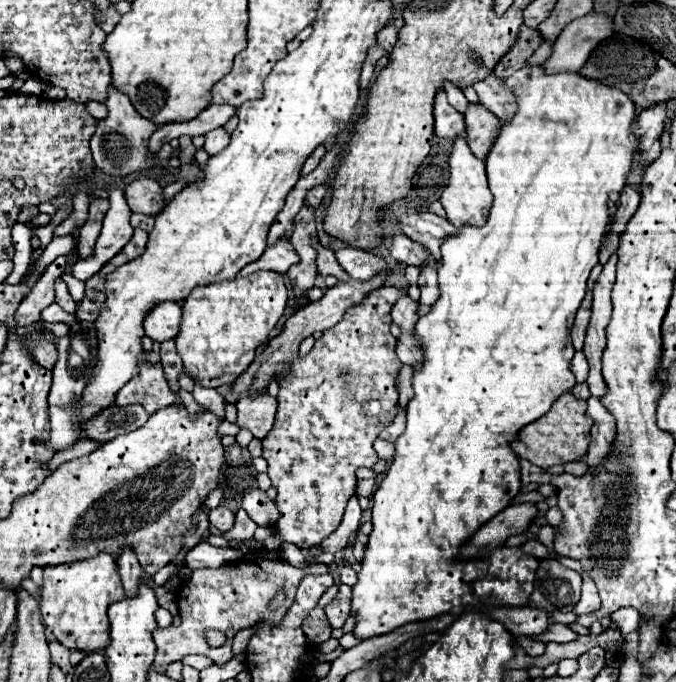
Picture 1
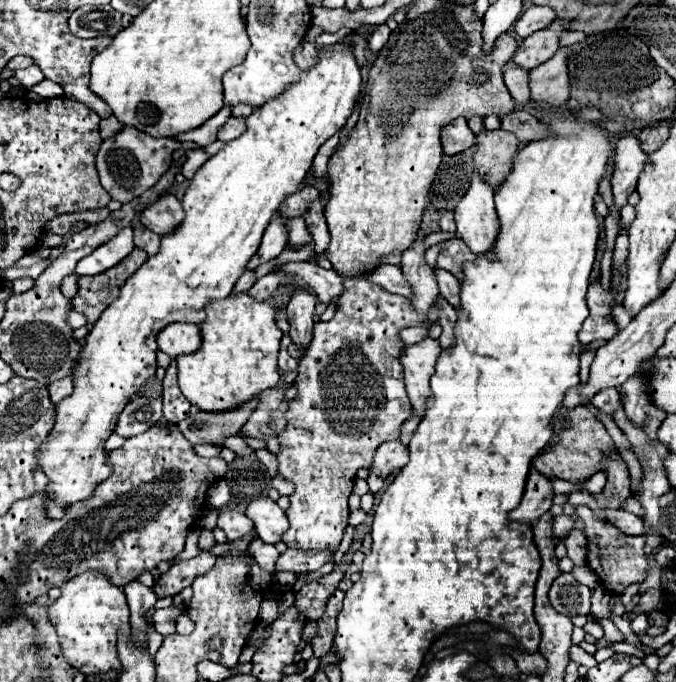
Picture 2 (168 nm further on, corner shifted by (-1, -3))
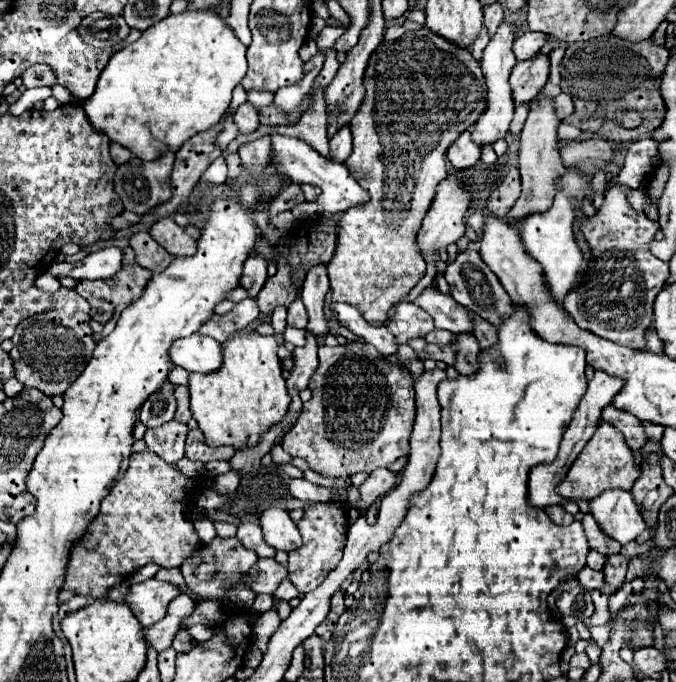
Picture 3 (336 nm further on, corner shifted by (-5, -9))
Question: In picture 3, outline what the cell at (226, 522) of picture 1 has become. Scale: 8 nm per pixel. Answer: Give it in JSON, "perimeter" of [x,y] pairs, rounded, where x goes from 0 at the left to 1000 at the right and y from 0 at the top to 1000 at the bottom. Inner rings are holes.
{"perimeter":[[[361,765],[352,774],[352,792],[367,801],[370,806],[376,806],[385,818],[405,818],[408,806],[402,806],[402,801],[396,801],[385,783],[385,771],[373,768],[373,765]]]}

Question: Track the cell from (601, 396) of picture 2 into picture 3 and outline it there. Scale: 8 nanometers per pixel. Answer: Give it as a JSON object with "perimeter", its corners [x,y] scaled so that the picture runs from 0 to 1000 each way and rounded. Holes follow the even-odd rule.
{"perimeter":[[[896,595],[893,604],[891,604],[891,616],[905,622],[908,628],[914,628],[923,642],[926,642],[926,651],[938,660],[938,663],[947,663],[956,651],[956,642],[953,642],[953,628],[950,628],[950,619],[941,616],[935,607],[926,607],[920,601],[911,601],[908,595]]]}

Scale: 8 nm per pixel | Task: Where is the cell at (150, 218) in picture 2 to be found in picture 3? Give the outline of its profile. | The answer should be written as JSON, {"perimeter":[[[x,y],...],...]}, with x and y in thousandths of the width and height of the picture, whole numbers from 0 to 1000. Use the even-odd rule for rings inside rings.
{"perimeter":[[[251,317],[234,323],[222,334],[222,343],[254,375],[284,375],[290,370],[290,352],[296,349],[296,337],[290,331],[266,334]]]}

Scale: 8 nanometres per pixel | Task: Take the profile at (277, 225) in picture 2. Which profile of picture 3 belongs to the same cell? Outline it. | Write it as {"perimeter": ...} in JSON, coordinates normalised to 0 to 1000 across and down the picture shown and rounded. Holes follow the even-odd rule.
{"perimeter":[[[391,375],[367,378],[367,384],[361,384],[361,396],[358,396],[358,405],[355,405],[355,419],[364,422],[367,437],[379,437],[382,434],[382,428],[388,425],[393,408],[396,408],[396,402],[393,402]]]}

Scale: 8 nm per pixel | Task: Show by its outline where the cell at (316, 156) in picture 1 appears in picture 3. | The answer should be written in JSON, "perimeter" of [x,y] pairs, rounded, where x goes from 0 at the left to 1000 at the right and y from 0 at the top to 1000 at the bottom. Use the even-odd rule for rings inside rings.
{"perimeter":[[[506,185],[497,199],[488,202],[488,232],[497,238],[509,238],[521,226],[521,196],[518,185]]]}

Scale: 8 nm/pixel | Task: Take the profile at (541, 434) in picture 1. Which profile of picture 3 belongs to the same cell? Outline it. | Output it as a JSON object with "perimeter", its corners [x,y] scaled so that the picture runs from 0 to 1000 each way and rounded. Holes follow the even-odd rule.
{"perimeter":[[[888,619],[879,639],[864,654],[864,660],[852,672],[849,683],[843,683],[837,701],[828,707],[825,724],[840,733],[876,733],[902,716],[917,716],[917,718],[932,721],[935,707],[941,701],[947,701],[947,683],[938,677],[935,660],[929,657],[920,633],[914,633],[908,625],[902,625],[896,619]]]}

